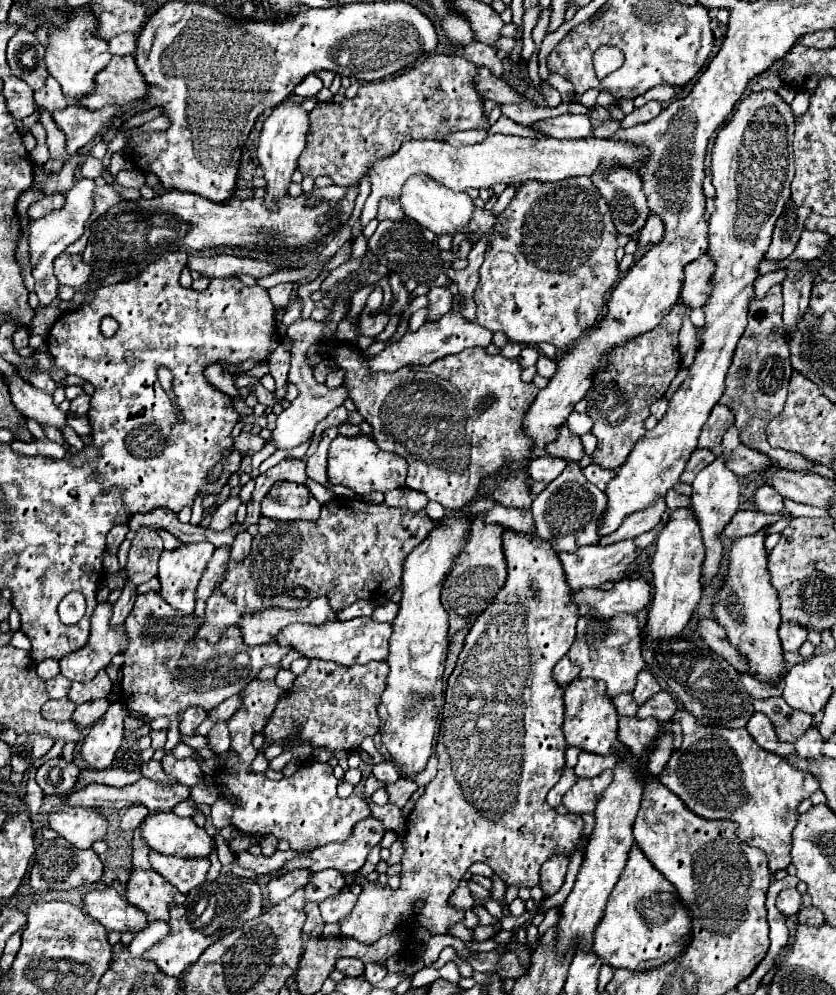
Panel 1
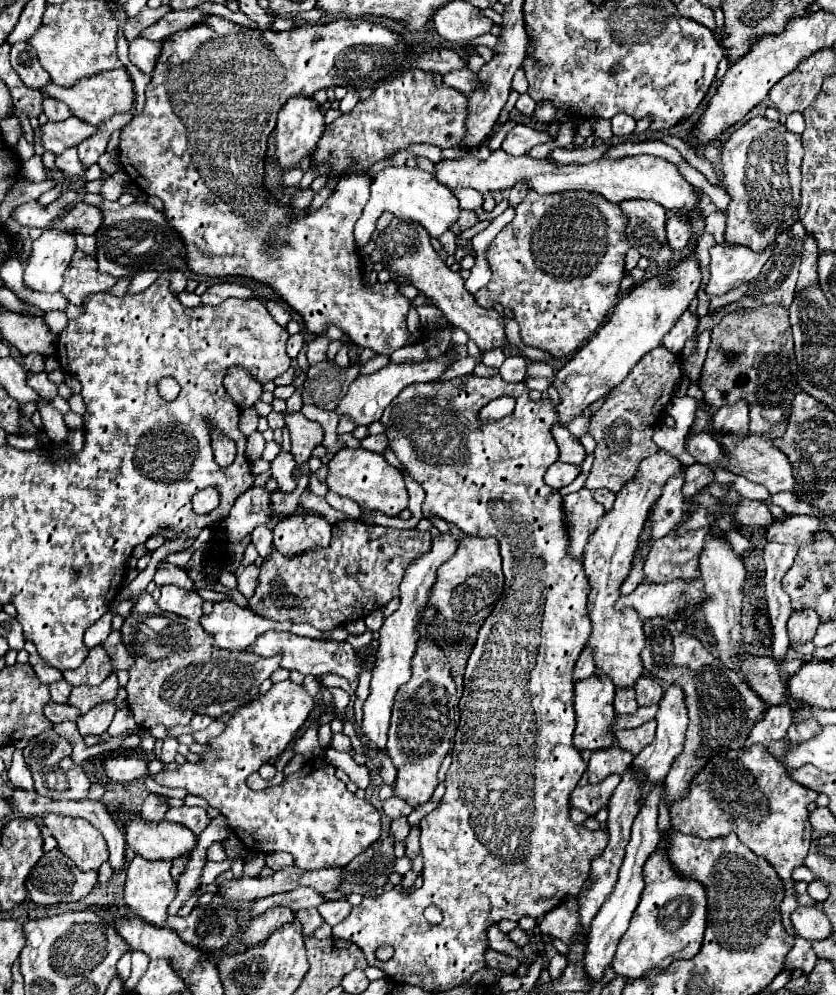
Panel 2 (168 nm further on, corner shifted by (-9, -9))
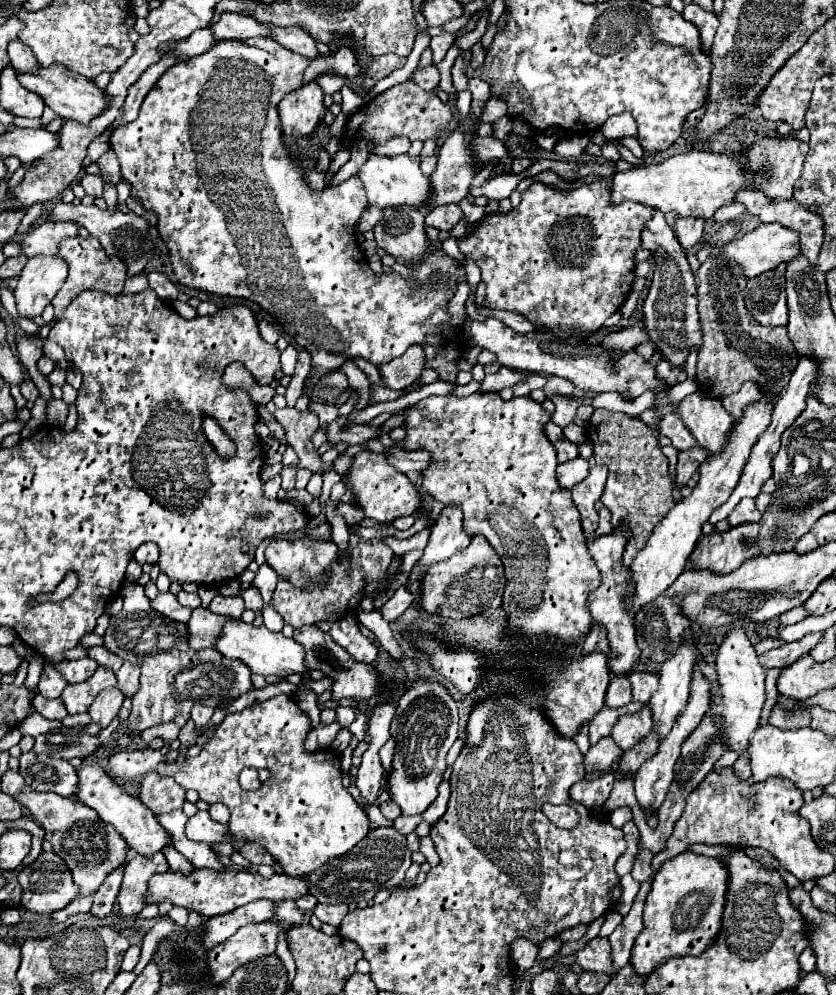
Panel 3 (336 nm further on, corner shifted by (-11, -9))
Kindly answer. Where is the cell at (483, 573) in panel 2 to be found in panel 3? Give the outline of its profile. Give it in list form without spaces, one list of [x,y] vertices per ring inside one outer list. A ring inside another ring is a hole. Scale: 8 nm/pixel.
[[[475,535],[467,549],[461,549],[451,559],[431,565],[421,577],[419,605],[427,613],[437,613],[451,619],[467,619],[483,613],[485,609],[497,609],[503,601],[505,573],[503,563],[495,549],[483,535]]]

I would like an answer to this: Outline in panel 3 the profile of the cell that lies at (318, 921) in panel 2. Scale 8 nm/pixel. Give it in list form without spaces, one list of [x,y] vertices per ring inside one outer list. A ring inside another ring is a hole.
[[[283,899],[283,901],[275,903],[275,917],[281,921],[287,921],[291,925],[303,923],[303,913],[297,909],[295,901],[291,901],[291,899]]]

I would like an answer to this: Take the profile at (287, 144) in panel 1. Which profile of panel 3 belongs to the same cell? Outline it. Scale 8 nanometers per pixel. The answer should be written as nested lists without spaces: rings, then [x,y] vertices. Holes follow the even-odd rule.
[[[315,81],[287,93],[277,109],[283,133],[291,133],[295,137],[311,135],[327,113],[323,105],[323,91]]]

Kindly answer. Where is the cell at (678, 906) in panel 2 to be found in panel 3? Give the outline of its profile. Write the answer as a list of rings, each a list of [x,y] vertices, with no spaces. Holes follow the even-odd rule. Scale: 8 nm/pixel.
[[[681,853],[663,863],[653,877],[653,887],[645,901],[643,931],[631,951],[631,965],[639,975],[651,975],[659,965],[679,955],[699,955],[717,937],[727,897],[727,865],[723,859]]]

